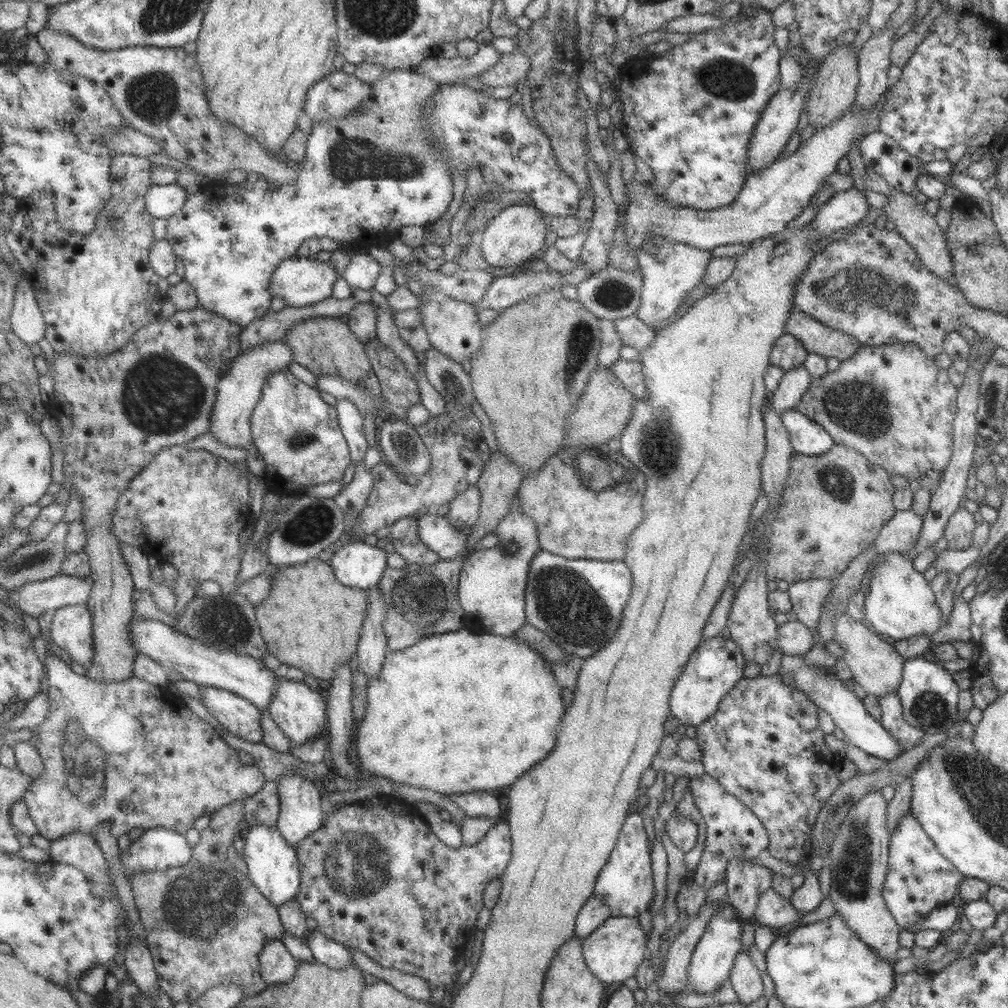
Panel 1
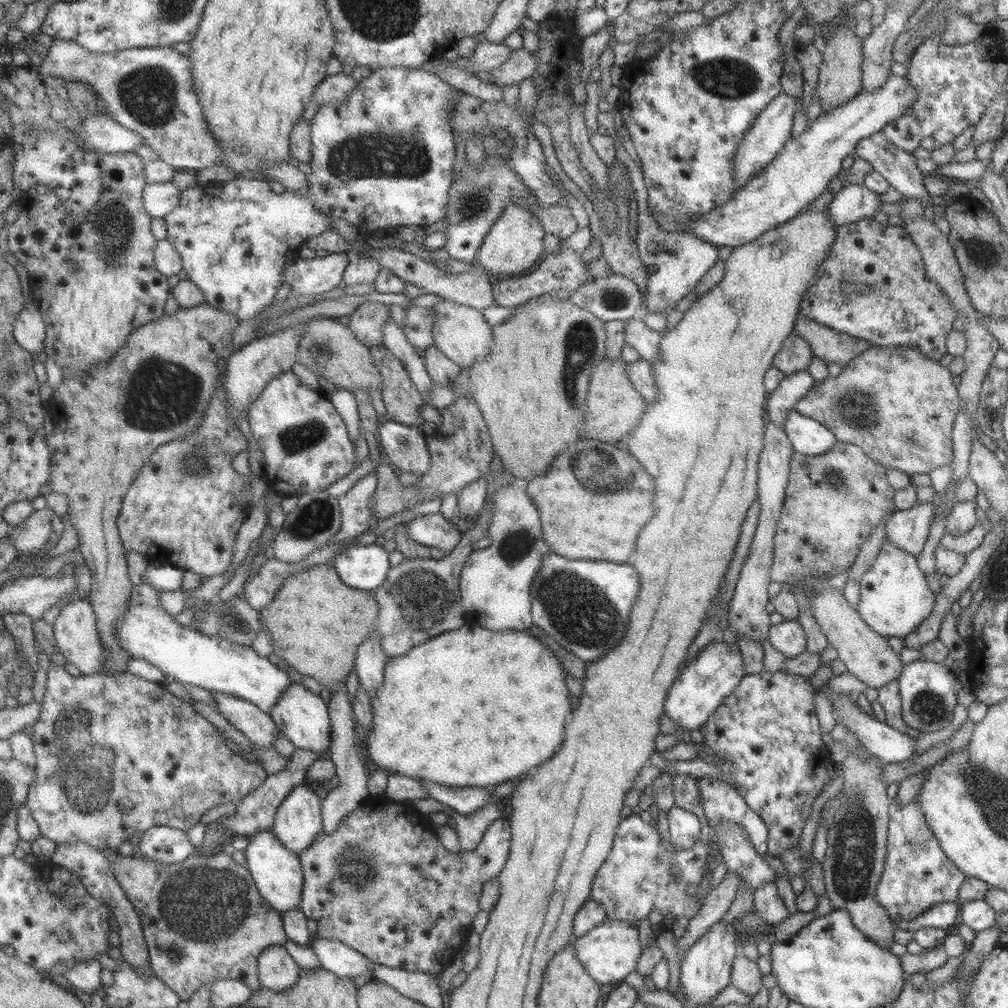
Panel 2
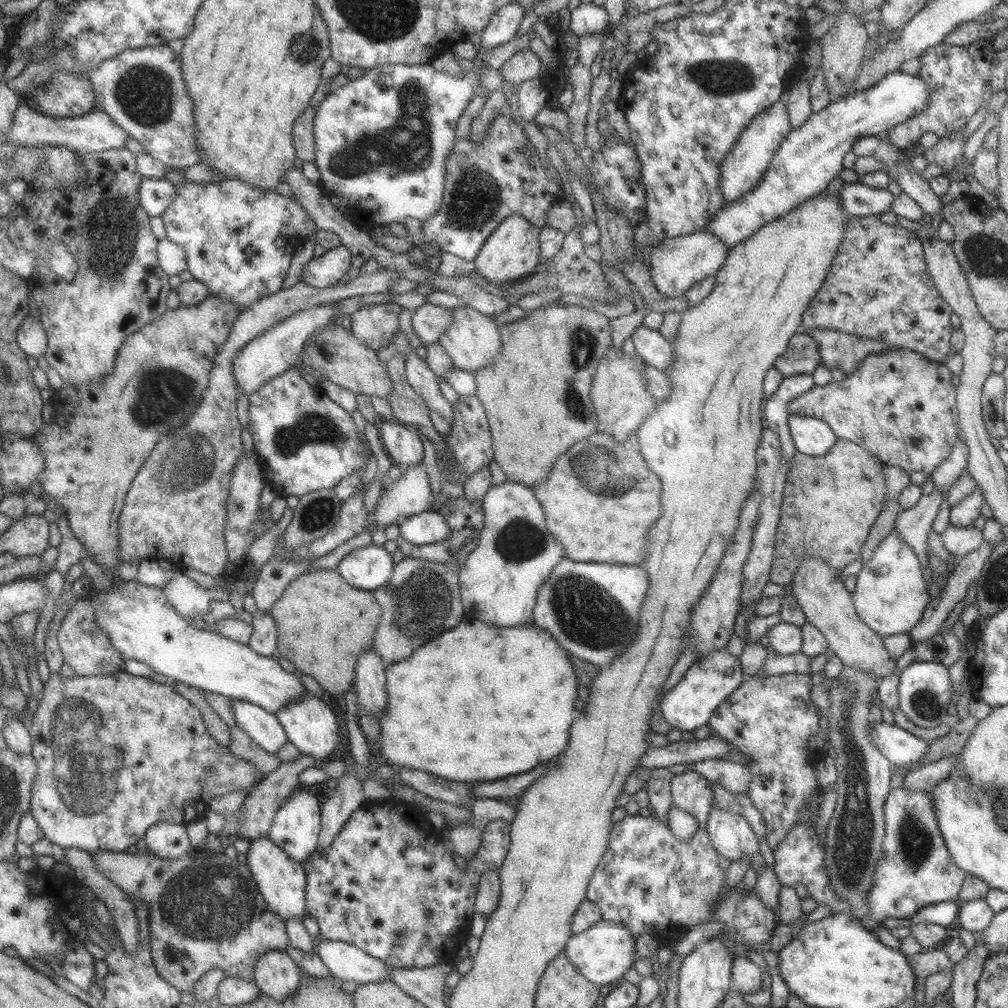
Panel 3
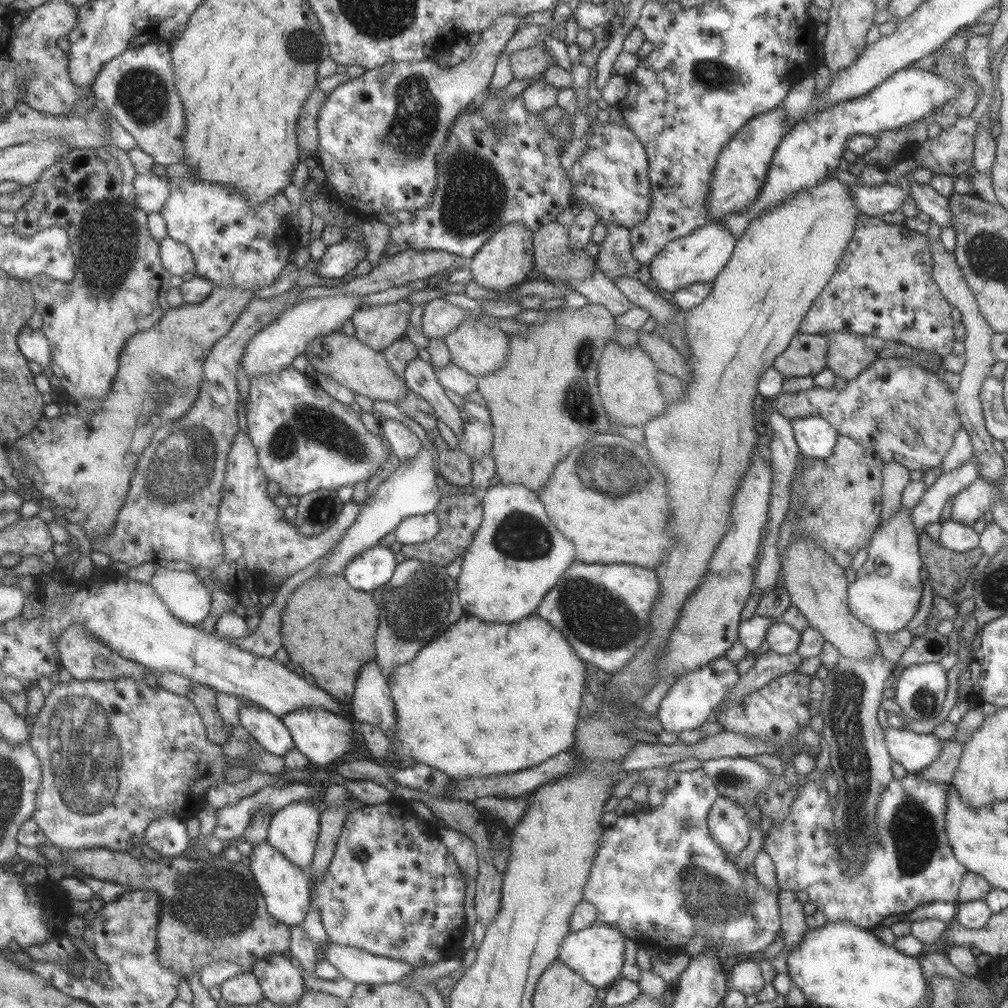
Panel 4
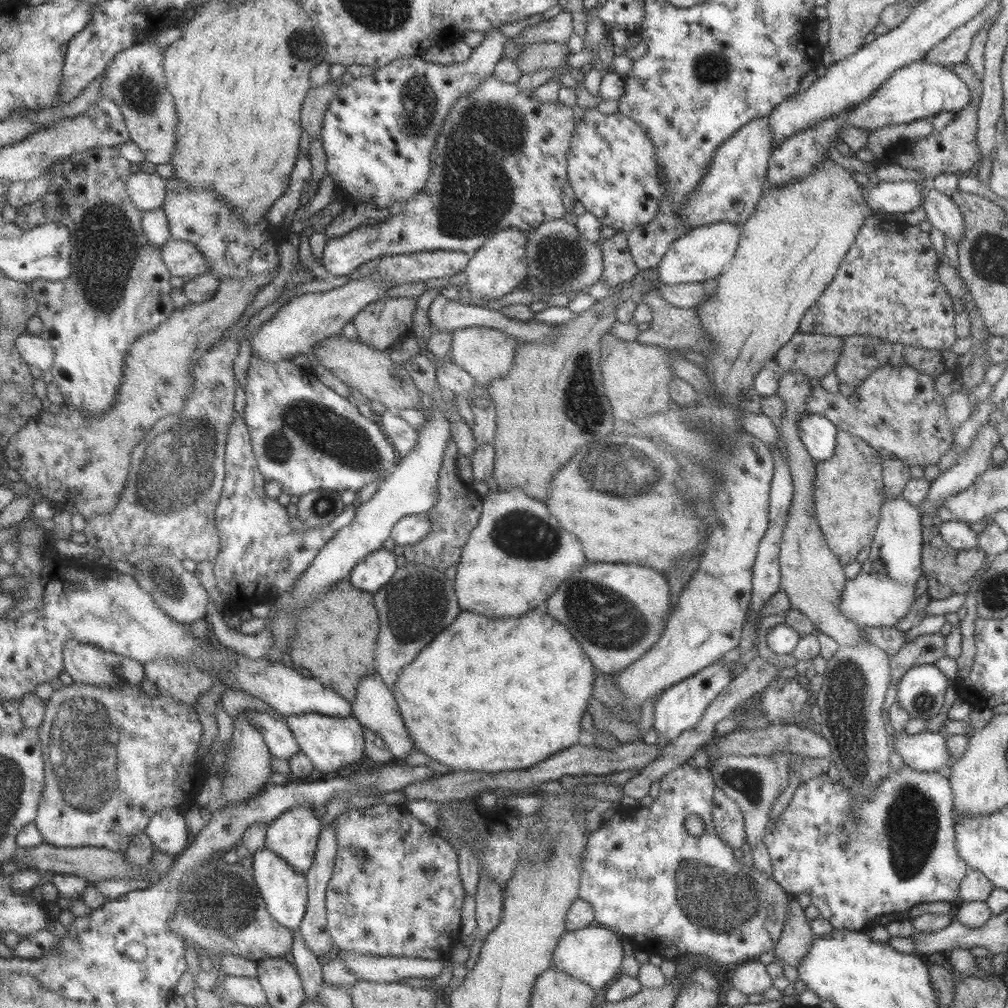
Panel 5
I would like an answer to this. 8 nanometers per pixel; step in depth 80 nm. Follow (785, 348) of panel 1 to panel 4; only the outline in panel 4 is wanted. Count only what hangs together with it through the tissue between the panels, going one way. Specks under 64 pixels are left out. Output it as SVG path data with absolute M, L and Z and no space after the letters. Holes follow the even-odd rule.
M797 331L788 347L775 357L772 367L785 379L809 375L826 367L827 339L822 334Z

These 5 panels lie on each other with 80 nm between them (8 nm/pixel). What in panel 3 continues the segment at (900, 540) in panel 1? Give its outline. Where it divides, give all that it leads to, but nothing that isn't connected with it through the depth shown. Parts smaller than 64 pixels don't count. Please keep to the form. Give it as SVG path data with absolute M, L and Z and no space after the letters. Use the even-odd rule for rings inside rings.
M934 488L933 492L925 496L921 495L914 506L903 509L895 518L894 530L903 539L903 543L911 547L911 551L921 564L919 568L922 571L929 564L925 553L928 550L927 535L932 530L931 524L939 512L941 502L943 502L943 496Z

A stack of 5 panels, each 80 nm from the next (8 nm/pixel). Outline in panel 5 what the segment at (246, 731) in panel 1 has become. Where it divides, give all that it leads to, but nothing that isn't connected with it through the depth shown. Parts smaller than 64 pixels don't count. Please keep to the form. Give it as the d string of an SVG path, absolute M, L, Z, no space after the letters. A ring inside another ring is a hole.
M249 710L246 719L250 724L258 726L259 730L262 730L263 738L266 739L267 746L270 746L270 751L275 758L289 760L296 752L301 751L292 728L287 724L286 717L278 717L270 712Z

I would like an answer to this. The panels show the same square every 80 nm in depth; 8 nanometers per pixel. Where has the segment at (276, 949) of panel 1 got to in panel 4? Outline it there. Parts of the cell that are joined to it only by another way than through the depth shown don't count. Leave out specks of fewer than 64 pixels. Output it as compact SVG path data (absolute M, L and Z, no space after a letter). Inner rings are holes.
M273 953L258 960L253 973L266 999L277 1006L295 1006L307 992L301 969L295 968L295 964L283 953Z

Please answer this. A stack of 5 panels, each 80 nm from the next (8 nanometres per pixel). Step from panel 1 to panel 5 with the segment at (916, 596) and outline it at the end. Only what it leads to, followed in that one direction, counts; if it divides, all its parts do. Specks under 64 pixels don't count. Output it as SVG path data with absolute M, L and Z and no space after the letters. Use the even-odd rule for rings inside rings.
M901 494L893 499L883 498L868 559L861 565L859 574L843 585L839 612L845 618L862 627L893 628L909 612L916 600L915 583L922 576L921 519L921 508L911 505Z

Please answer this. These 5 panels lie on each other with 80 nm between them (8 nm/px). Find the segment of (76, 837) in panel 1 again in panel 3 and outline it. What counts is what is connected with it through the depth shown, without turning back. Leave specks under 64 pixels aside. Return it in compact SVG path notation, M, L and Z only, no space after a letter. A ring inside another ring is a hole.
M79 847L63 848L63 850L66 864L71 869L74 878L82 882L83 885L88 886L96 894L96 899L102 900L113 916L116 923L116 930L118 930L118 934L120 934L126 950L130 952L140 950L140 946L142 945L140 918L137 914L135 903L129 898L129 895L114 880L111 880L107 874L96 867L94 853Z

